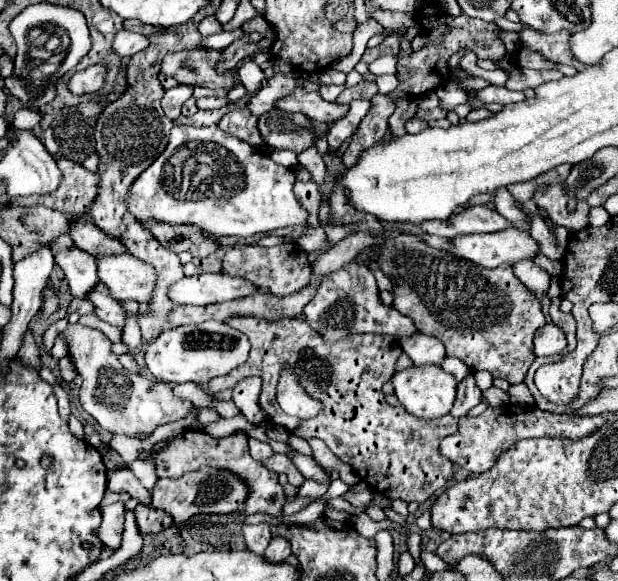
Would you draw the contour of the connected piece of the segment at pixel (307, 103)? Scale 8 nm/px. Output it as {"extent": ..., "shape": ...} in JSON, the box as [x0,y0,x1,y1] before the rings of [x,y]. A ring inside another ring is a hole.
{"extent":[276,82,348,124],"shape":[[[302,82],[296,84],[292,94],[276,100],[276,108],[284,110],[284,112],[300,112],[306,118],[316,120],[316,122],[324,122],[324,124],[340,120],[348,112],[348,106],[340,106],[336,102],[326,102],[320,98],[318,92],[304,90]]]}

